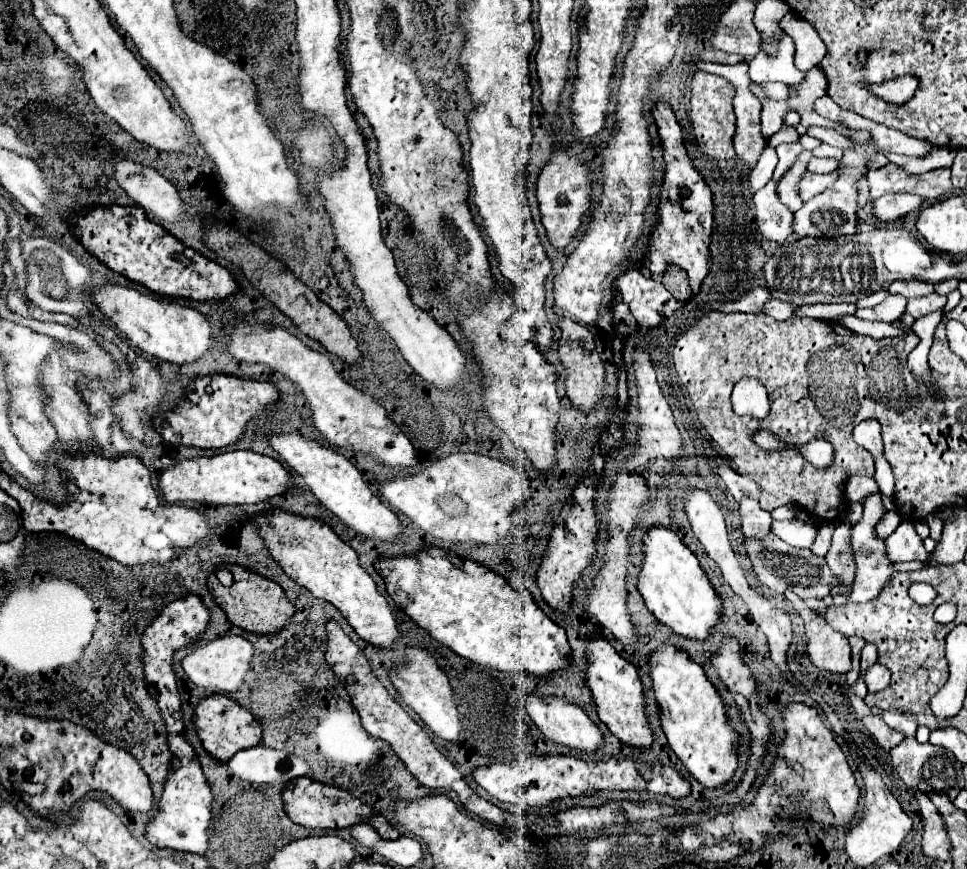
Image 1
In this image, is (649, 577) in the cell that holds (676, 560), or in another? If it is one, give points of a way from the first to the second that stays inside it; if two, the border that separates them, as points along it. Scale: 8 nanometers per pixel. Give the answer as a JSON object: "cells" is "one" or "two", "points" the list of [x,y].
{"cells":"one","points":[[662,566]]}

